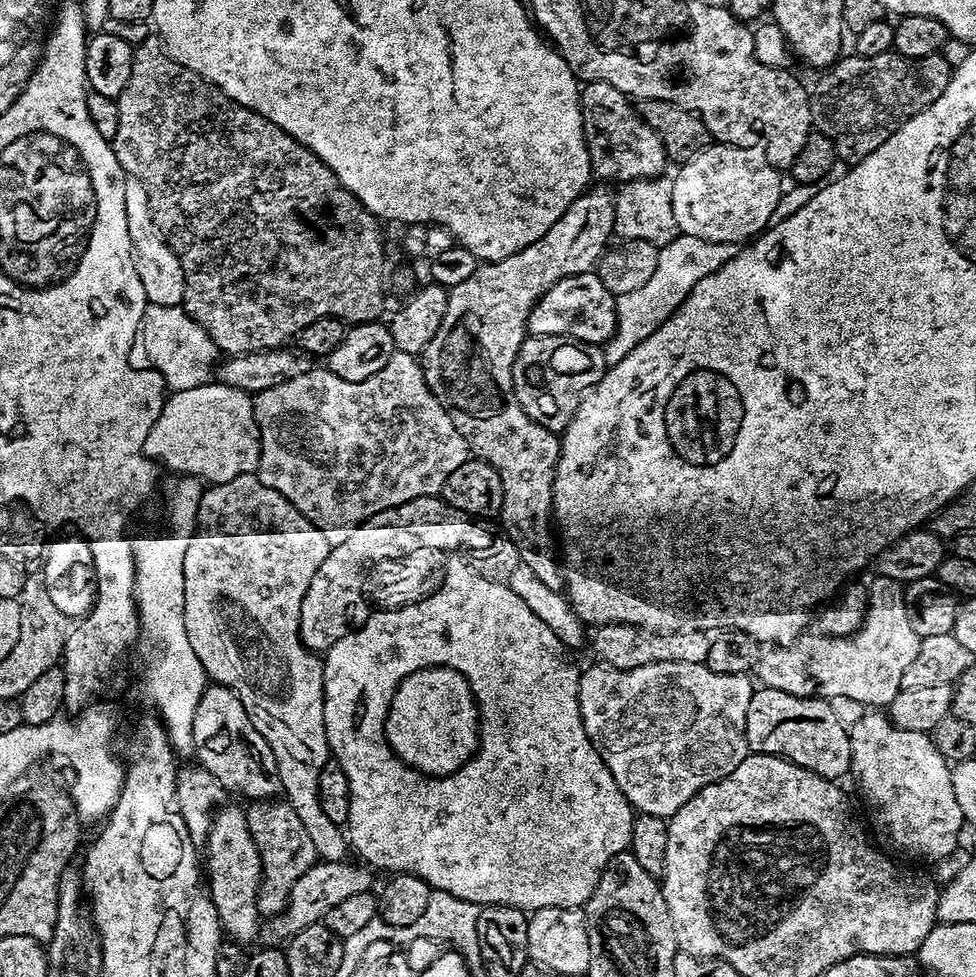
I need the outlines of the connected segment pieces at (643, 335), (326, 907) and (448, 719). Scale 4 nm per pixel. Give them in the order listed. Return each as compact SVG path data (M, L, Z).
M683 234L663 245L658 254L658 267L646 286L638 286L638 290L616 297L616 332L604 348L605 361L614 365L626 358L634 346L650 338L654 330L662 327L682 307L684 299L692 293L694 286L698 286L698 282L702 282L702 278L714 274L723 264L730 262L737 251L734 244L706 242L702 238Z
M321 859L310 870L306 870L306 874L302 874L302 878L292 888L287 908L271 921L273 934L290 938L306 926L321 923L338 902L343 902L354 894L369 891L373 887L371 885L373 873L359 863L356 863L357 865L348 863L347 859L338 861Z
M448 667L423 668L401 680L387 712L386 730L392 752L404 764L427 776L449 776L475 755L479 744L479 708L465 676Z

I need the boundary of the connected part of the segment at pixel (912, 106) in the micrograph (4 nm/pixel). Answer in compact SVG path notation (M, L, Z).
M891 50L886 53L878 54L877 57L864 57L845 55L836 61L831 68L823 73L824 76L813 87L810 92L812 101L812 122L815 131L821 132L823 136L836 141L836 154L841 161L855 161L861 156L869 156L890 134L896 131L900 125L905 124L914 114L926 110L935 102L932 96L916 96L912 88L908 88L908 68L916 68L916 60L909 56L904 56L901 52Z

